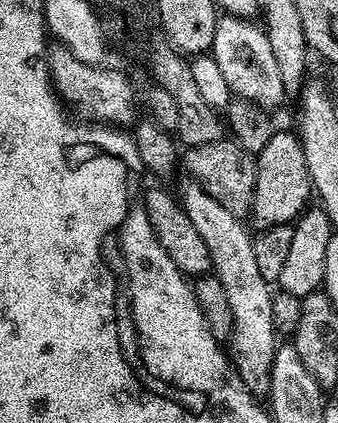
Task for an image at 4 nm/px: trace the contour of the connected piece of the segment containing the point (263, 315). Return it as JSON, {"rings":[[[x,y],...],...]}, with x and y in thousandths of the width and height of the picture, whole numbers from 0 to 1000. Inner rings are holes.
{"rings":[[[550,428],[530,456],[536,489],[565,511],[565,530],[589,546],[589,558],[612,577],[630,615],[627,645],[660,671],[672,709],[683,716],[689,794],[672,811],[689,865],[725,903],[725,915],[751,934],[772,936],[796,920],[802,861],[825,816],[820,780],[808,773],[808,695],[802,669],[778,662],[754,617],[751,565],[725,546],[725,525],[683,511],[636,463],[624,463],[586,430]]]}

